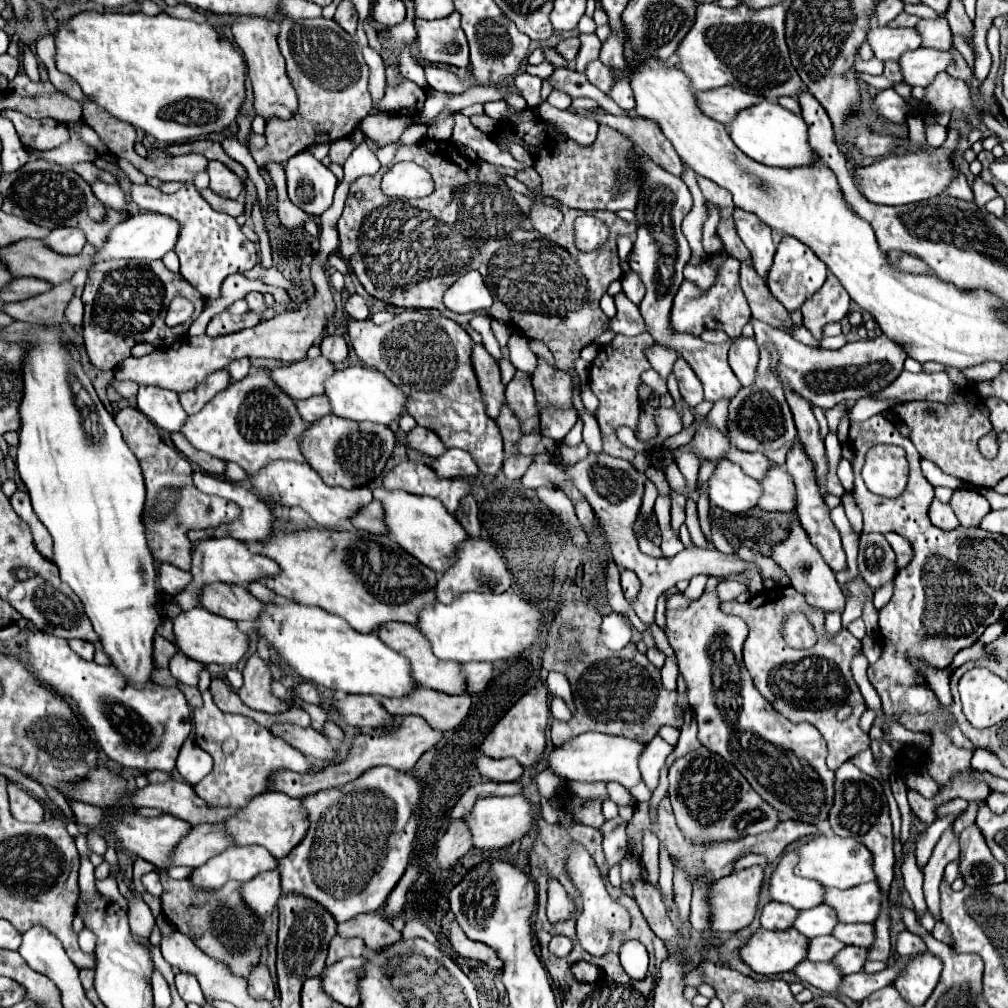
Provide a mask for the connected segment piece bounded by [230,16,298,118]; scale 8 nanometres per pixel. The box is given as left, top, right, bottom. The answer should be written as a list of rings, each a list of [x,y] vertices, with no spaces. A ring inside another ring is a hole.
[[[234,16],[230,30],[232,30],[232,36],[234,36],[238,48],[244,52],[246,64],[250,68],[248,74],[250,74],[252,88],[254,88],[256,114],[260,114],[264,118],[292,116],[292,112],[298,108],[298,100],[296,100],[296,92],[294,92],[290,80],[286,76],[284,56],[280,54],[276,34],[270,32],[270,22],[264,20],[262,16]]]

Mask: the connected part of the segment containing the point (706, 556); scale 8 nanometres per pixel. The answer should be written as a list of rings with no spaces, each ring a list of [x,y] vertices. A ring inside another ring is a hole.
[[[590,452],[584,460],[580,460],[574,466],[562,466],[560,460],[552,454],[538,454],[534,458],[534,462],[530,464],[530,468],[526,470],[526,474],[522,476],[522,484],[524,488],[536,490],[540,486],[546,488],[560,488],[562,482],[572,482],[582,496],[590,502],[594,514],[598,514],[598,520],[606,532],[610,550],[612,550],[612,558],[618,566],[632,570],[634,574],[638,574],[640,582],[642,582],[642,590],[640,596],[636,598],[634,604],[634,612],[638,614],[638,618],[646,624],[654,622],[654,612],[656,612],[656,600],[670,588],[676,586],[676,582],[680,580],[690,580],[696,574],[706,574],[706,576],[734,576],[738,572],[744,572],[750,568],[748,562],[740,560],[738,556],[722,556],[722,552],[718,550],[708,550],[708,548],[684,548],[682,552],[678,552],[674,558],[662,558],[656,560],[652,556],[646,556],[640,552],[638,548],[638,540],[634,538],[632,532],[632,524],[640,512],[642,506],[642,494],[644,494],[644,480],[646,476],[642,472],[638,472],[628,460],[610,456],[606,452]]]

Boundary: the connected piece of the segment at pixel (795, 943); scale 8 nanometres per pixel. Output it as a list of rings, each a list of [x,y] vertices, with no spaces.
[[[760,928],[740,948],[742,962],[762,976],[790,972],[796,962],[804,960],[808,938],[800,936],[794,928],[770,932]]]

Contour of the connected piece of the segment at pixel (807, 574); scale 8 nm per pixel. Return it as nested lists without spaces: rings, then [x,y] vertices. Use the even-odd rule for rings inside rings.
[[[792,510],[792,520],[790,520],[790,528],[788,528],[788,536],[778,542],[770,554],[768,554],[780,568],[784,568],[784,572],[788,574],[790,578],[790,584],[792,588],[796,588],[798,592],[802,592],[808,600],[810,606],[818,606],[822,608],[824,612],[832,612],[832,610],[844,610],[844,604],[846,604],[846,598],[834,578],[834,572],[830,570],[830,566],[824,562],[820,550],[810,542],[806,530],[802,528],[800,520],[798,520],[798,512]]]

